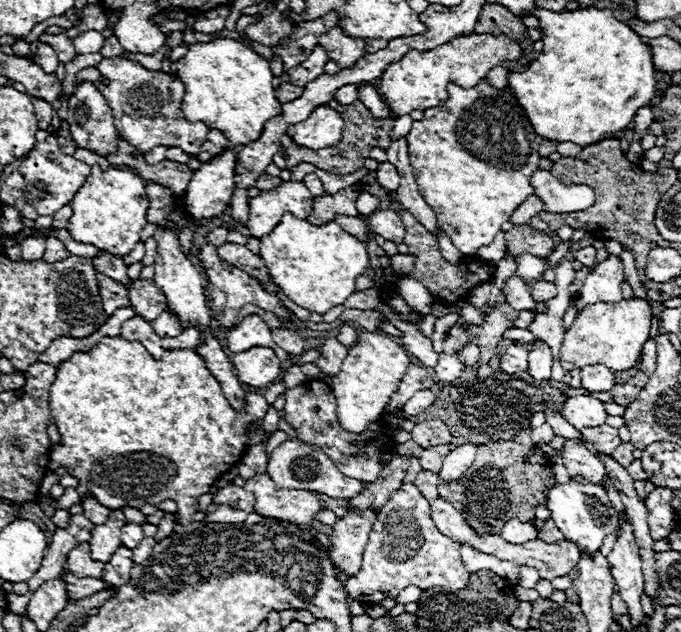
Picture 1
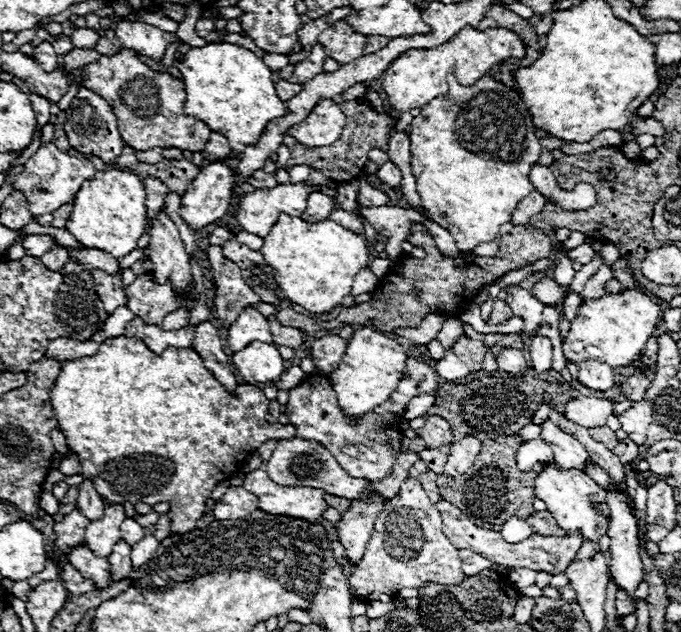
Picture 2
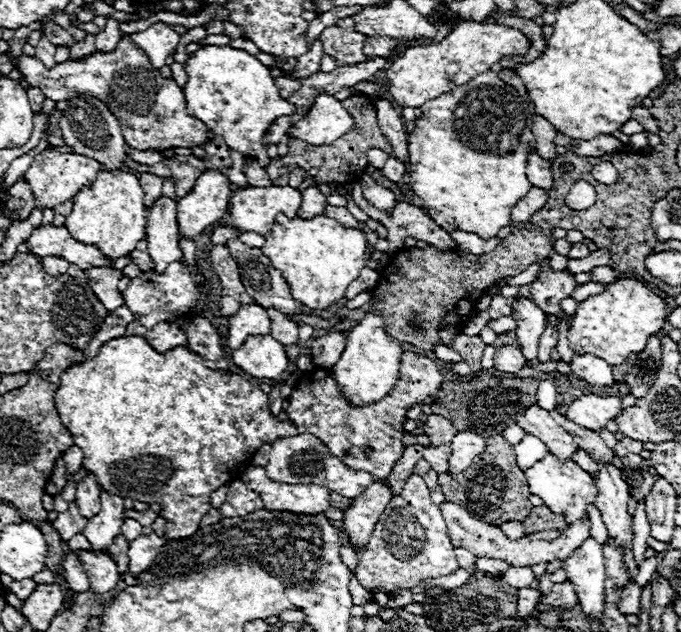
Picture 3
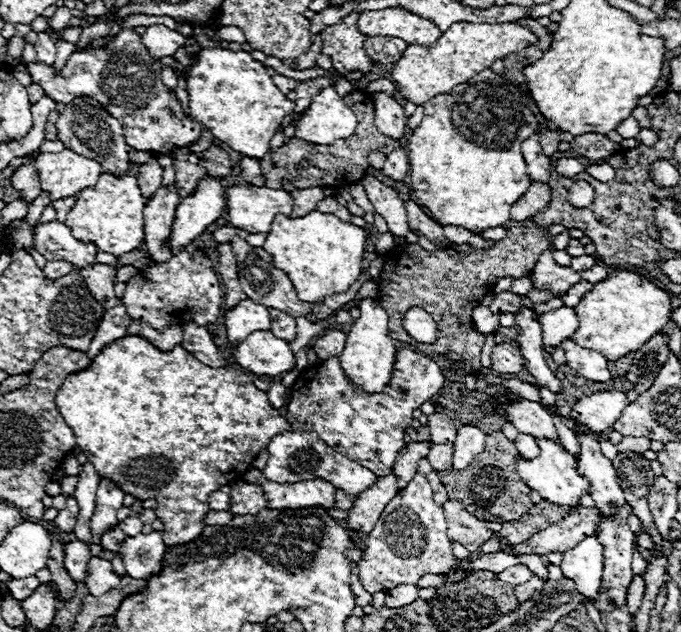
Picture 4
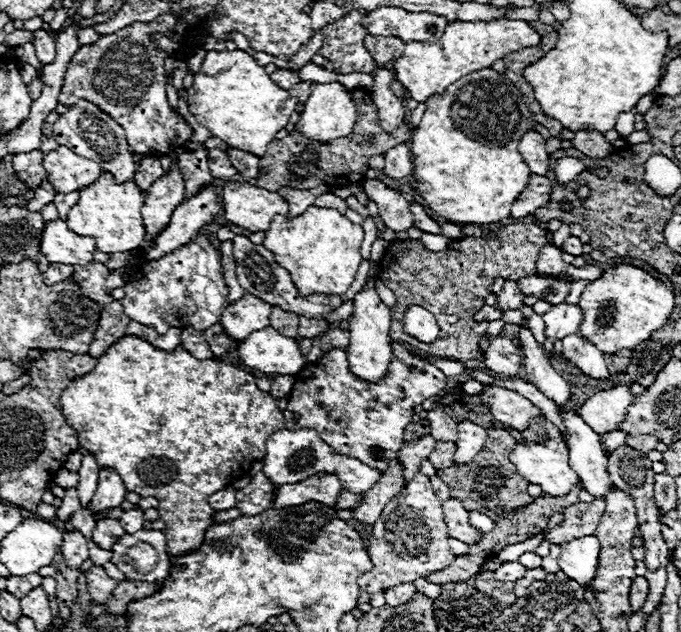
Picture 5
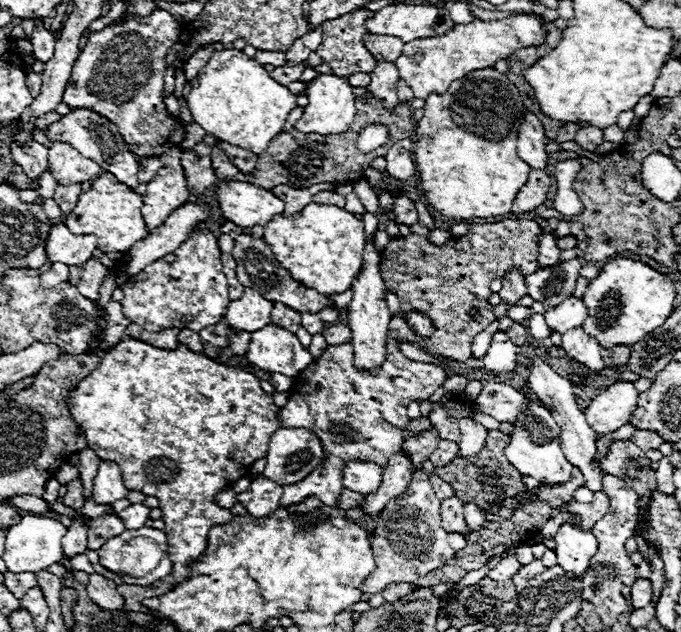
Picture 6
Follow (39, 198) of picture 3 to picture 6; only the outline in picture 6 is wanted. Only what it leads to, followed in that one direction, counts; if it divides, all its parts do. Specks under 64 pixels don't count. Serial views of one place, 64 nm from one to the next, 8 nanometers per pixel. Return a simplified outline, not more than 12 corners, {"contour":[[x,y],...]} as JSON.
{"contour":[[54,142],[48,170],[56,182],[90,182],[104,170],[66,142]]}

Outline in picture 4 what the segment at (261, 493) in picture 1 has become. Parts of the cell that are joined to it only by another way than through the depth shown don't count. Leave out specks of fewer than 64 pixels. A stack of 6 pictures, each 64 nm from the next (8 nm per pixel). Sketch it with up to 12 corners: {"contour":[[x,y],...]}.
{"contour":[[258,468],[246,482],[266,488],[268,508],[332,508],[336,486],[326,480],[278,484]]}

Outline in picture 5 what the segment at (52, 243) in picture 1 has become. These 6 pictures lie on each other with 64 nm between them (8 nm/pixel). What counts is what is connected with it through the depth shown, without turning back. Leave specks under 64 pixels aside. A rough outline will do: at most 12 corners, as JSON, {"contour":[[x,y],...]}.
{"contour":[[50,264],[44,284],[52,286],[72,276],[72,266]]}

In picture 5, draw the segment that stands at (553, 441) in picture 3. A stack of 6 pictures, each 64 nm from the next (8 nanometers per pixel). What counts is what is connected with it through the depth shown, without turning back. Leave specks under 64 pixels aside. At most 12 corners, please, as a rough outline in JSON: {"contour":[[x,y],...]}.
{"contour":[[486,386],[482,404],[516,430],[538,408],[514,390]]}

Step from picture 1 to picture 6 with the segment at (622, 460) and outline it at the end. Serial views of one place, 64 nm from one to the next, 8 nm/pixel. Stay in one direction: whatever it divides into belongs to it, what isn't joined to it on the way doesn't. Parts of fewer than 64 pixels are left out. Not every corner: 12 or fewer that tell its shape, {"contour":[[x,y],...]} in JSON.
{"contour":[[636,430],[632,436],[638,448],[652,450],[664,440],[650,430]]}

